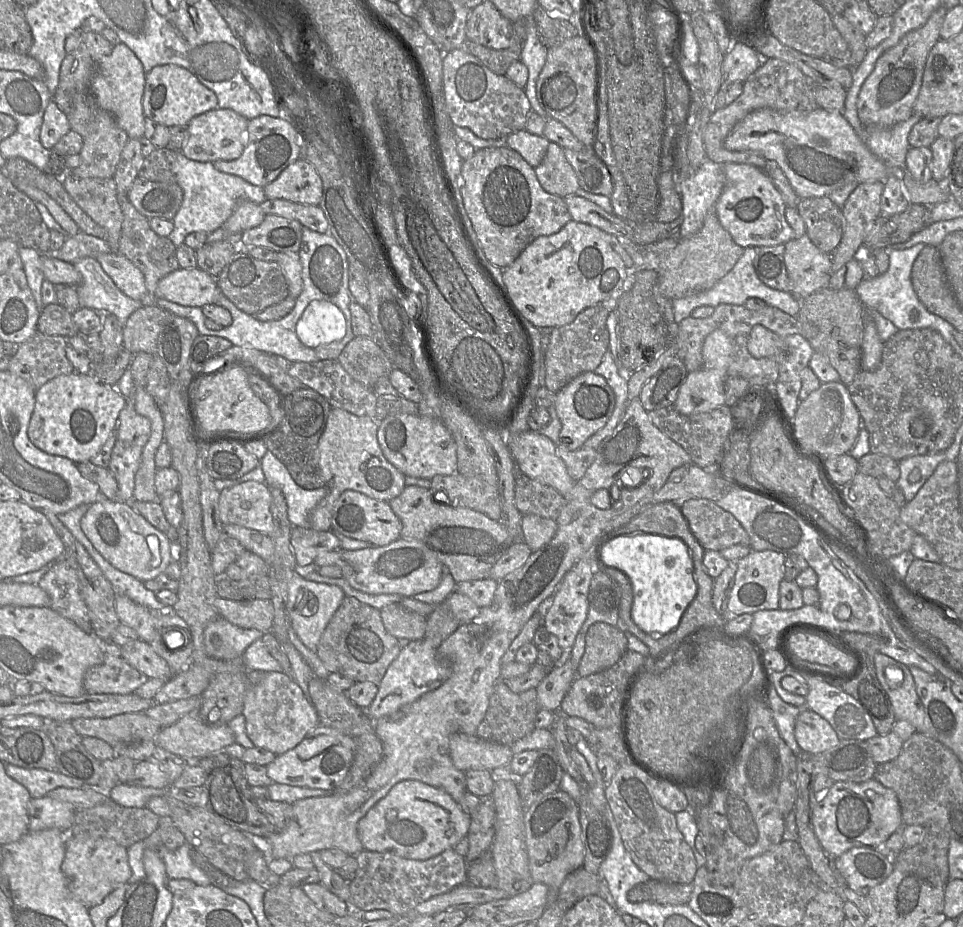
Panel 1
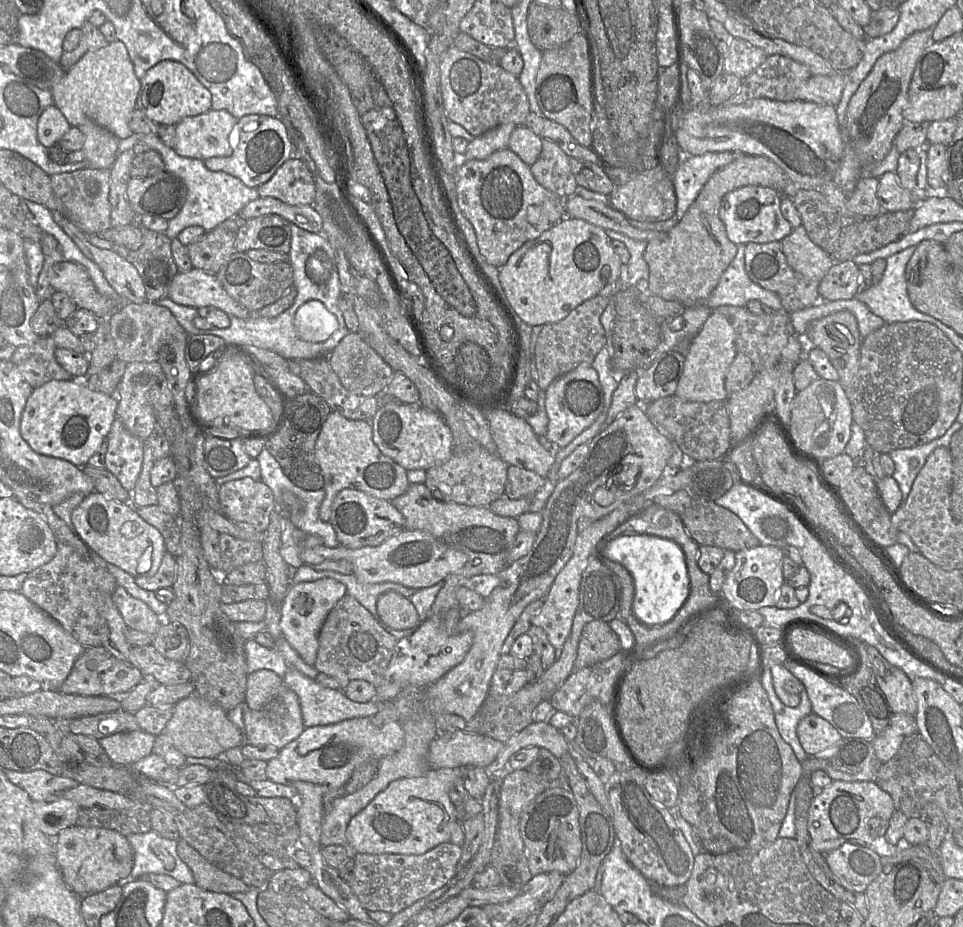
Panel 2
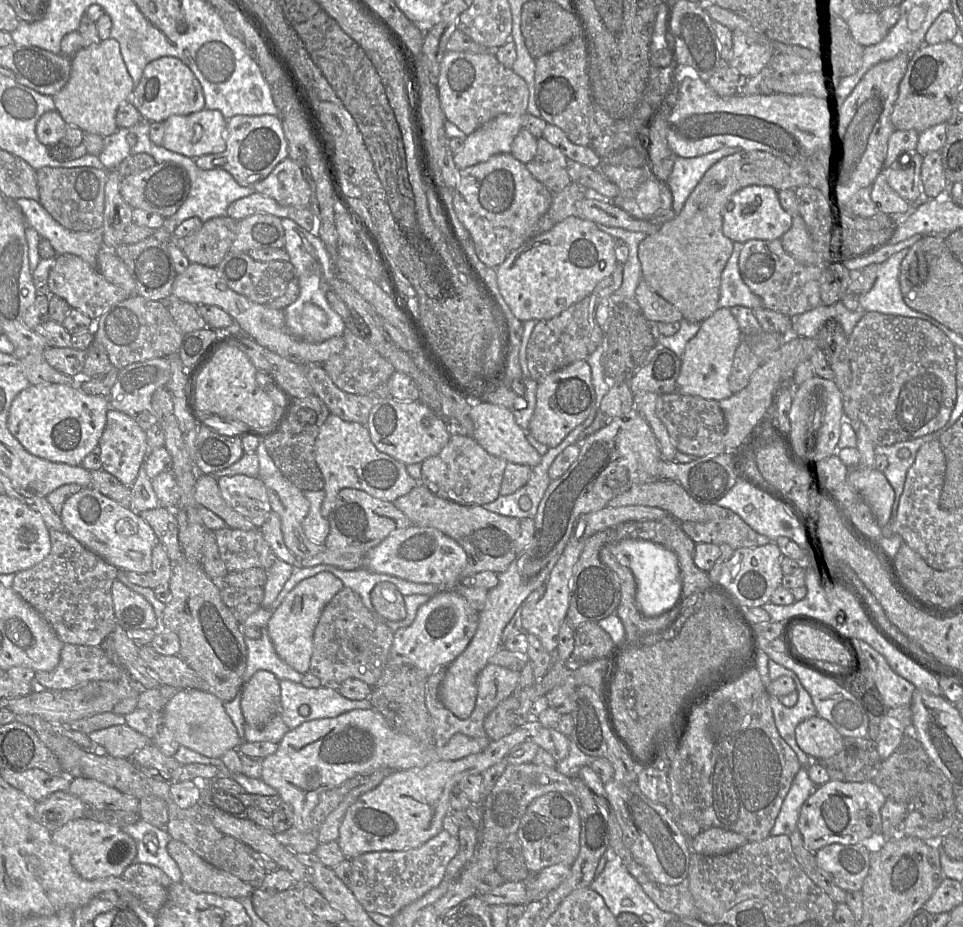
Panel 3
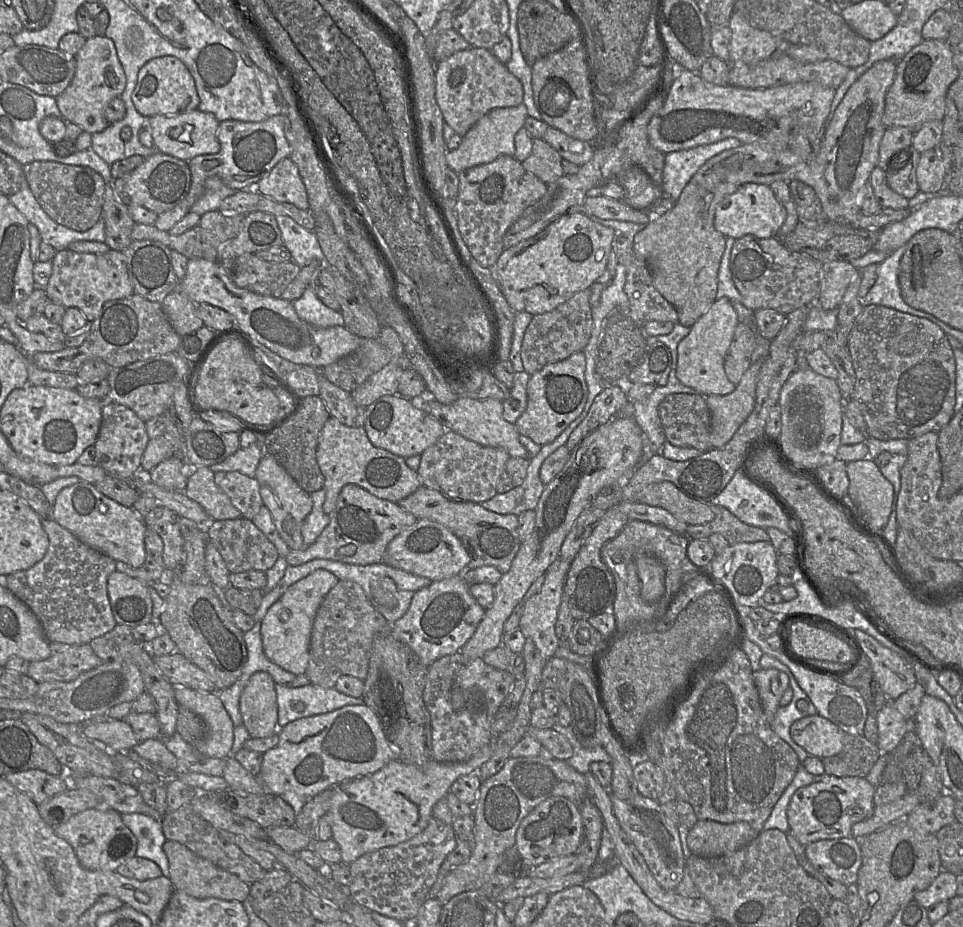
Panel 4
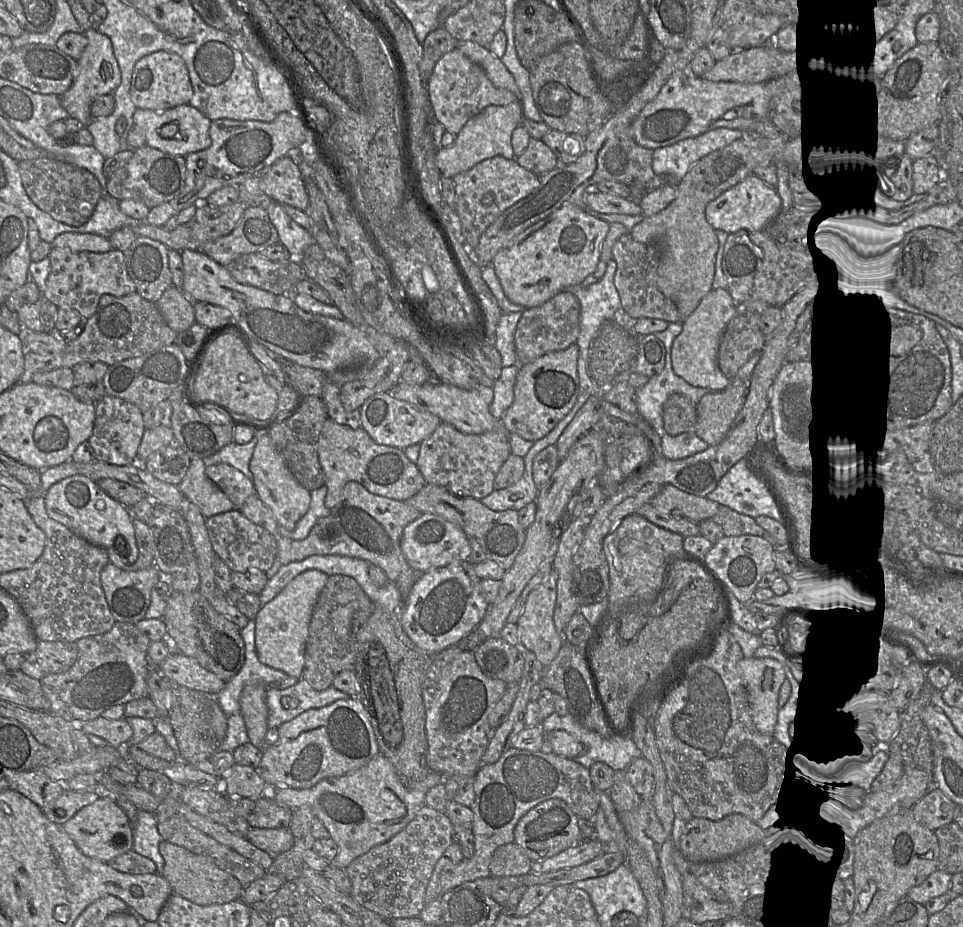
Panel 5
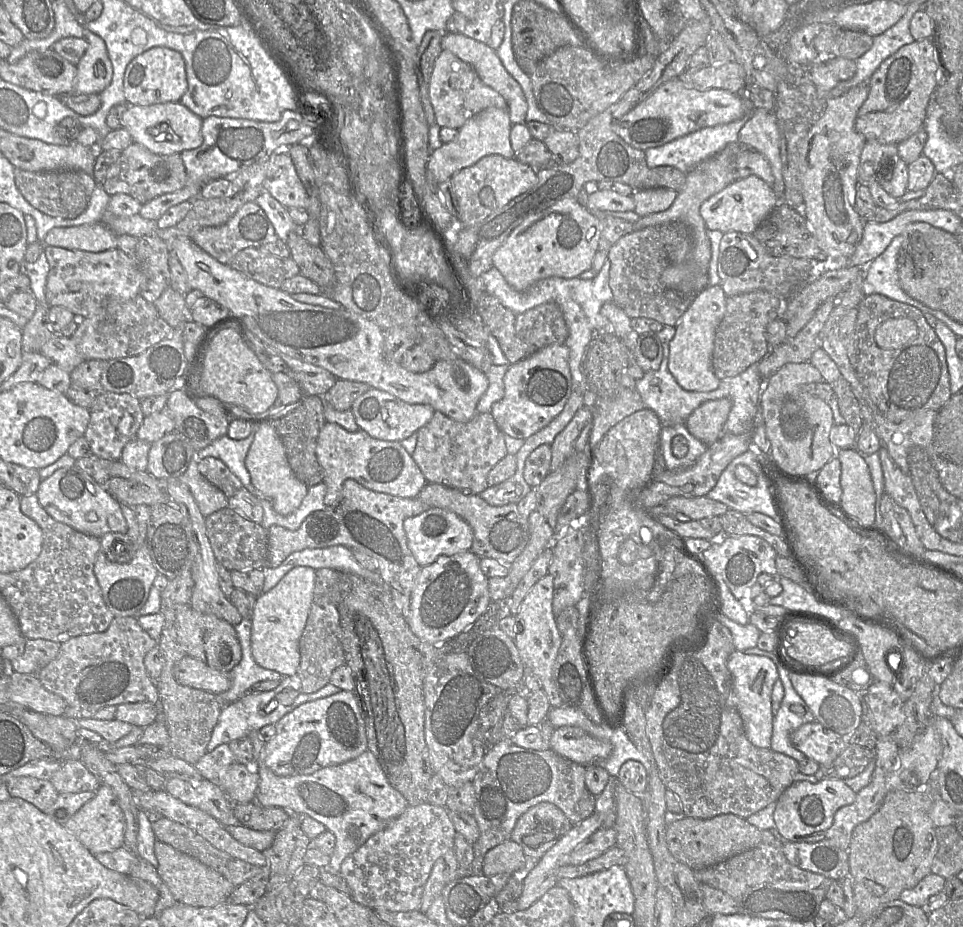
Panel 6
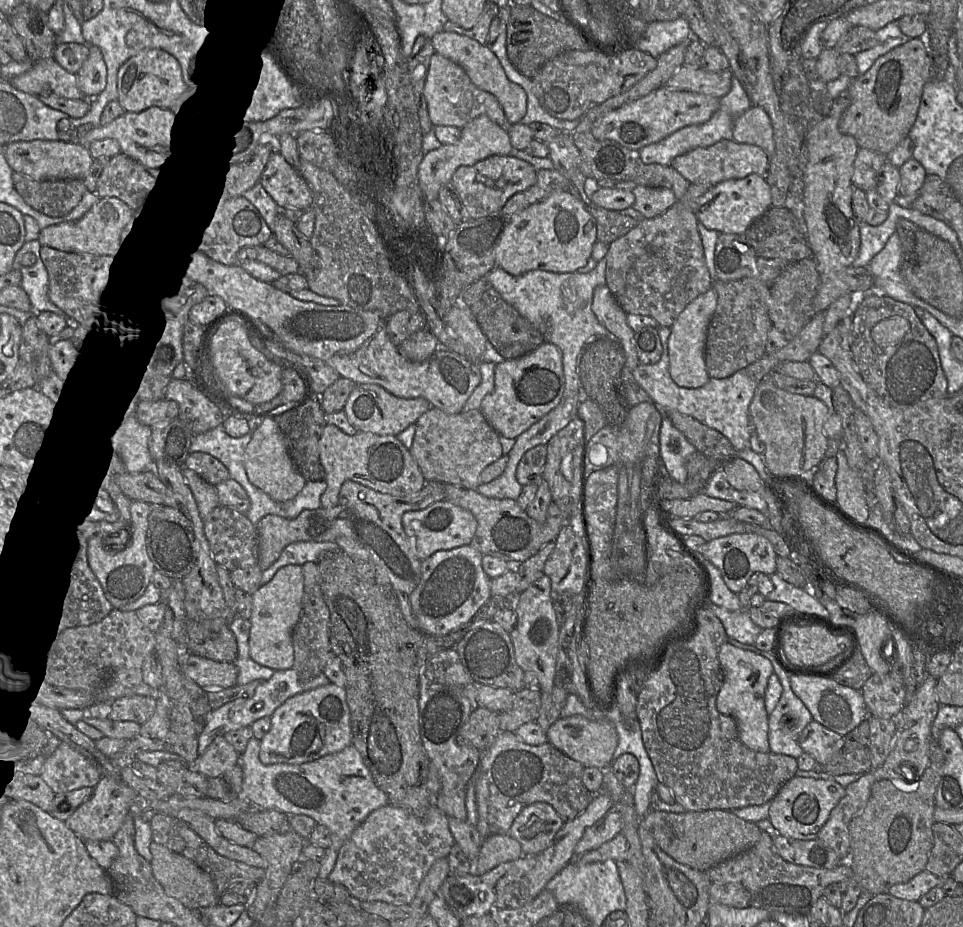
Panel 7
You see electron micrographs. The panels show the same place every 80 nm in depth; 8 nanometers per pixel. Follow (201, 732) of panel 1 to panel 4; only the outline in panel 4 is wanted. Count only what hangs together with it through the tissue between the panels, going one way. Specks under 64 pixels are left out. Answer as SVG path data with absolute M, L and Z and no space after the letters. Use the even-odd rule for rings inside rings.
M175 687L175 699L204 722L206 733L198 743L198 752L204 757L229 756L234 740L234 725L217 692L201 692L186 687Z

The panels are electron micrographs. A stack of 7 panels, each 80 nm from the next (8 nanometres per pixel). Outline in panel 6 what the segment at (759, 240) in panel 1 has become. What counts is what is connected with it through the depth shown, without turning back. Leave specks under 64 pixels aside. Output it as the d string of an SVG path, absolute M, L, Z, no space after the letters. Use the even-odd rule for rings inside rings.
M751 175L734 181L720 192L705 200L700 206L700 215L707 229L723 234L738 232L753 234L759 224L780 202L773 188L757 176Z

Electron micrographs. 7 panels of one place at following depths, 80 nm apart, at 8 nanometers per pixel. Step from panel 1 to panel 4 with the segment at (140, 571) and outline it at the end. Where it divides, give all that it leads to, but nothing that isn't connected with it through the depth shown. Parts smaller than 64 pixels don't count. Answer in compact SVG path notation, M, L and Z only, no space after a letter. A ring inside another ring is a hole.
M81 480L62 489L51 506L51 518L70 531L81 542L112 558L114 561L124 562L132 568L139 568L145 562L144 538L147 526L143 519L133 508L125 507L105 496L94 484Z

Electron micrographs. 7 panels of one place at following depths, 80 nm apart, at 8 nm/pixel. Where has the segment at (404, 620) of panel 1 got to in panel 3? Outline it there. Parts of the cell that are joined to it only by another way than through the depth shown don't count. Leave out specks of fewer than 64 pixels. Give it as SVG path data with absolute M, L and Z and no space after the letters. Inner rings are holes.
M377 583L371 591L371 601L377 613L388 620L399 621L406 616L404 596L393 583Z

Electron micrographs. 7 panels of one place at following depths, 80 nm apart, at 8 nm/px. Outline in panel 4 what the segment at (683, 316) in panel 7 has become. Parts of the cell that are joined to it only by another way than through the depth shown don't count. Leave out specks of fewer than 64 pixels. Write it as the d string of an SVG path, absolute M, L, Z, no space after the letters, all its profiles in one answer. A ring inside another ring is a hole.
M727 297L716 299L690 327L689 334L677 346L676 377L682 384L695 389L700 395L727 395L736 387L724 370L724 359L739 323L732 304Z

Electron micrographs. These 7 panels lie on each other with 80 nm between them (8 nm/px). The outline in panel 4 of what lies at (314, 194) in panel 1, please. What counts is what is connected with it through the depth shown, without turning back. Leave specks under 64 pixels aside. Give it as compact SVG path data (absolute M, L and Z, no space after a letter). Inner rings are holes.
M290 157L281 159L256 184L254 190L277 202L290 203L301 210L309 210L305 185L298 167Z

